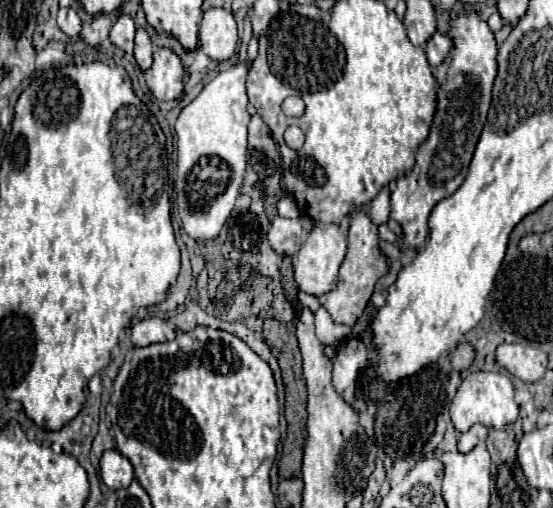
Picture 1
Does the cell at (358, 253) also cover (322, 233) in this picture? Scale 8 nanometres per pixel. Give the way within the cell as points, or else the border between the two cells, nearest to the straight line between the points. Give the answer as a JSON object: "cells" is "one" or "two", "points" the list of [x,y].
{"cells":"two","points":[[319,297],[337,287],[340,267],[343,260],[345,260],[348,250],[347,233]]}

